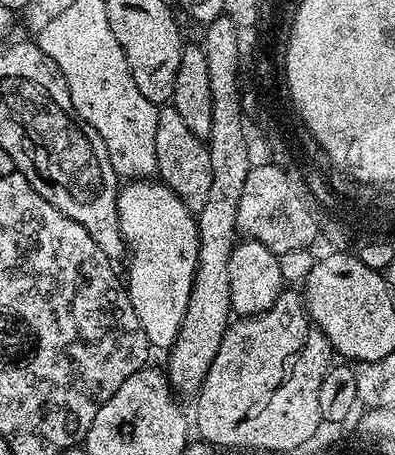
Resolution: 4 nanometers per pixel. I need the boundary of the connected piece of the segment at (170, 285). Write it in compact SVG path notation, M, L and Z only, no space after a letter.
M134 178L123 183L118 190L118 229L126 243L128 260L130 256L126 276L124 272L124 287L130 293L132 310L136 310L136 318L140 318L140 326L151 349L168 350L184 322L184 310L192 294L194 271L198 265L198 221L195 213L186 209L184 202L172 194L167 184L154 178Z

